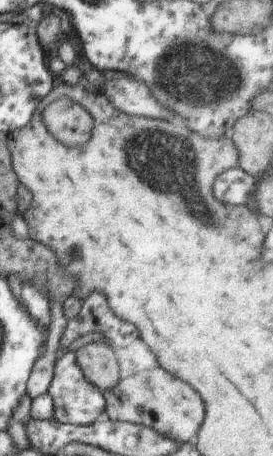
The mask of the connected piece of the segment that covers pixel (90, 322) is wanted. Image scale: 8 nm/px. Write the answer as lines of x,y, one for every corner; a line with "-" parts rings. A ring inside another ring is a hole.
91,292
82,300
81,311
73,318
67,320
67,325
60,337
61,354
65,351
79,335
87,333
99,333
99,303
107,303
106,295
103,292

